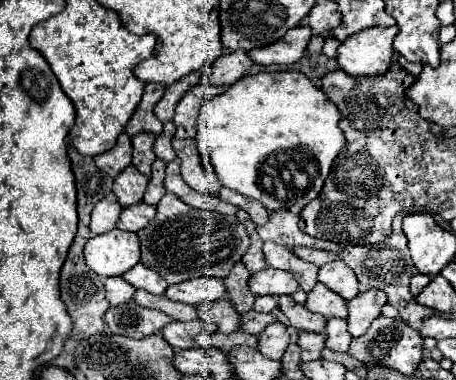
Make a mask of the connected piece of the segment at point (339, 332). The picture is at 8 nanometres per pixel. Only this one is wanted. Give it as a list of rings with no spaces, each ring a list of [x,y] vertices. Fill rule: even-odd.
[[[329,319],[325,333],[327,333],[327,341],[325,341],[327,349],[331,349],[331,351],[347,351],[349,349],[351,335],[347,331],[345,319]]]

